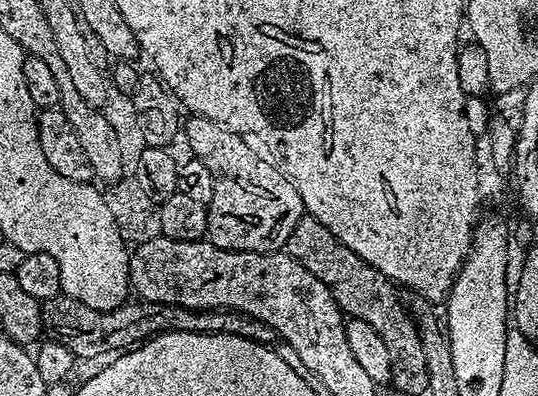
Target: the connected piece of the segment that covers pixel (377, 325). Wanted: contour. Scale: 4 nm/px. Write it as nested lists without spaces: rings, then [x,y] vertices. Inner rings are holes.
[[[306,214],[299,219],[297,226],[293,226],[293,234],[289,234],[285,251],[301,266],[305,266],[309,274],[325,282],[329,294],[333,294],[342,312],[350,319],[365,322],[377,332],[377,338],[381,338],[385,350],[389,350],[391,370],[396,377],[401,378],[401,366],[411,374],[421,374],[421,368],[426,366],[419,330],[408,317],[407,320],[403,317],[402,310],[393,301],[387,300],[383,304],[379,297],[381,277],[370,264],[353,254],[353,250],[349,250],[349,246],[342,244],[333,234],[329,234],[321,222]]]

